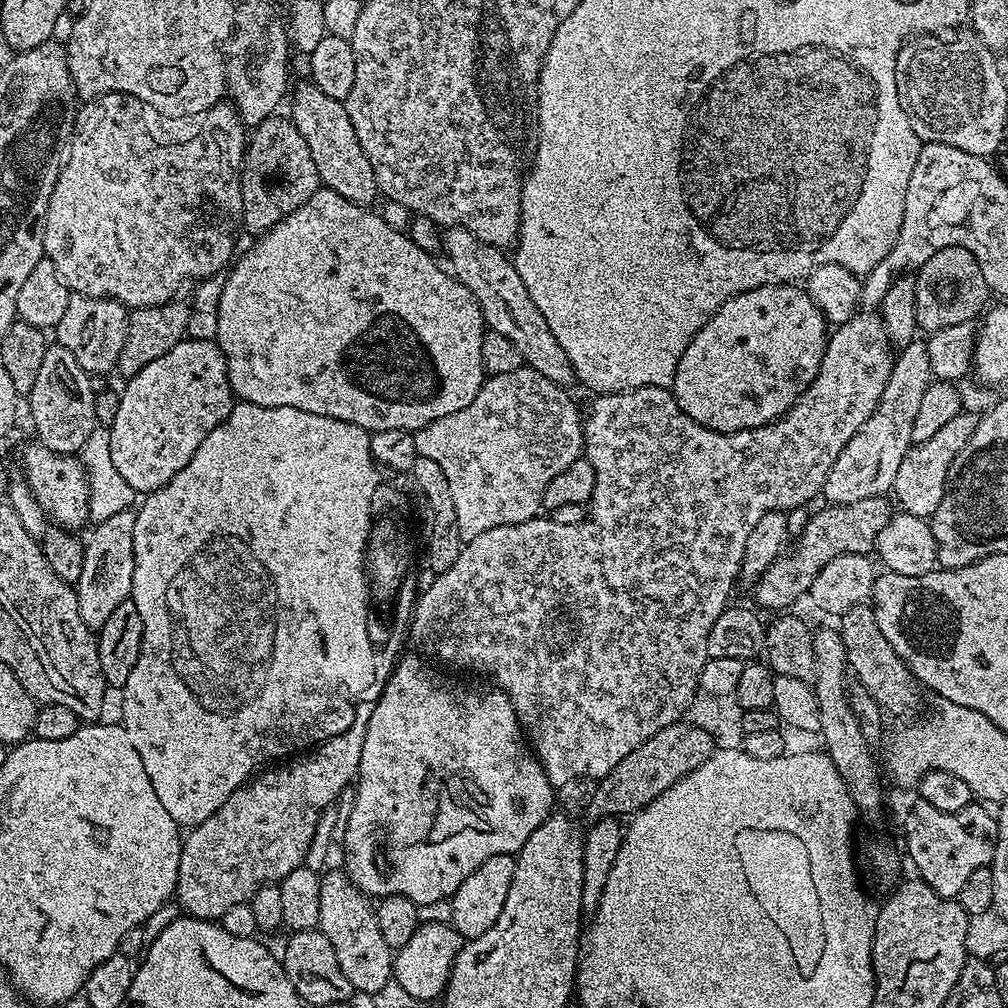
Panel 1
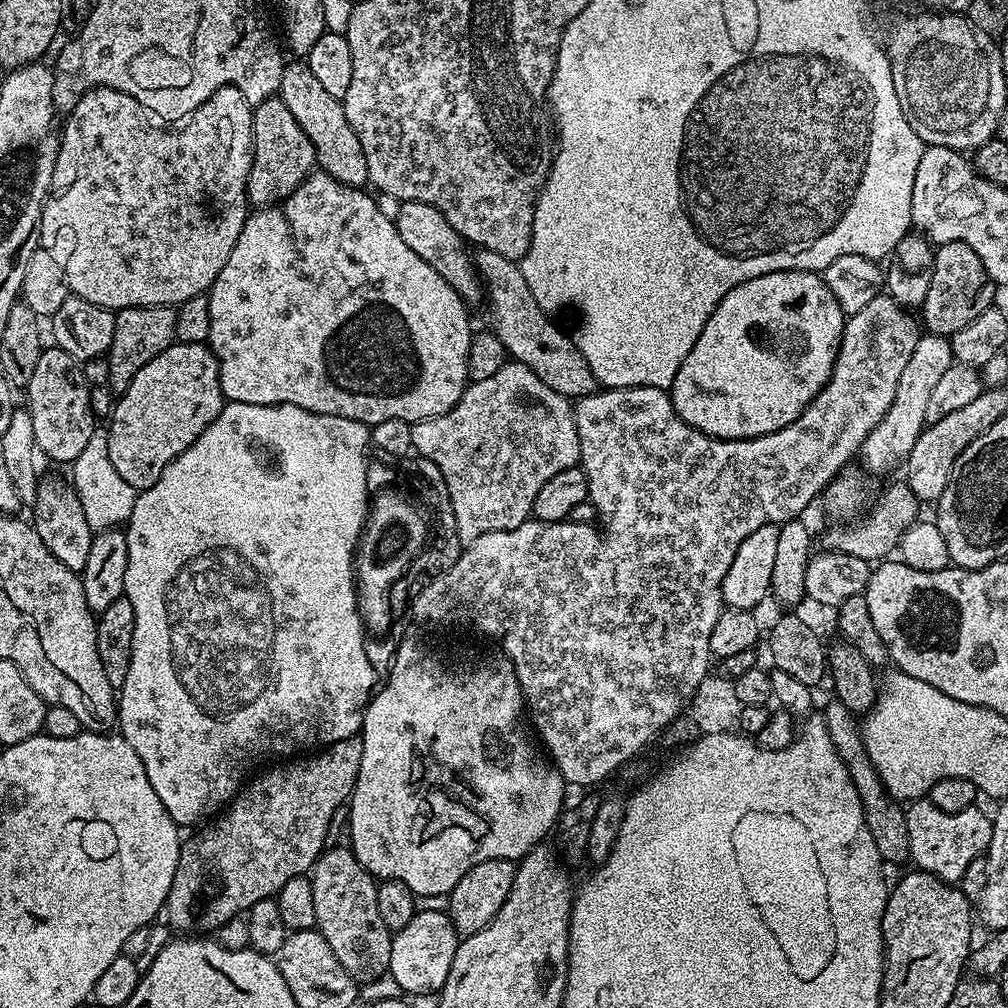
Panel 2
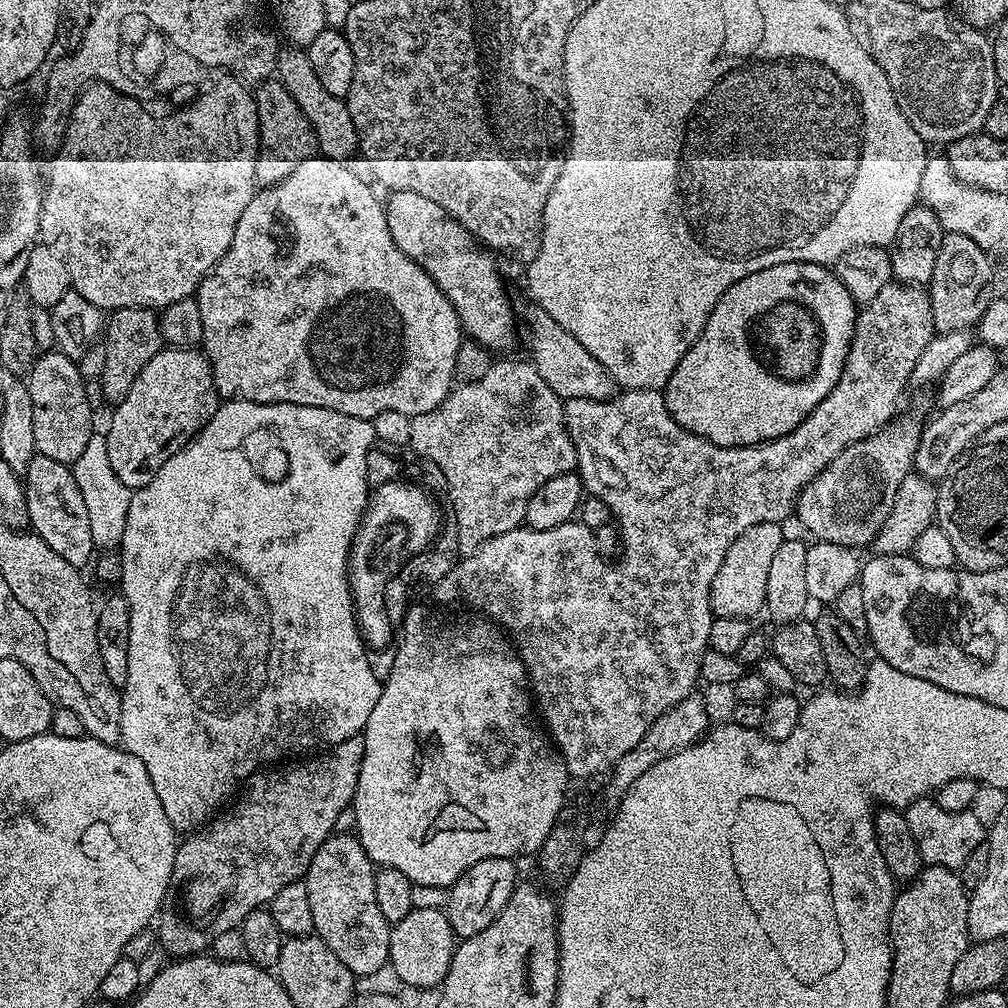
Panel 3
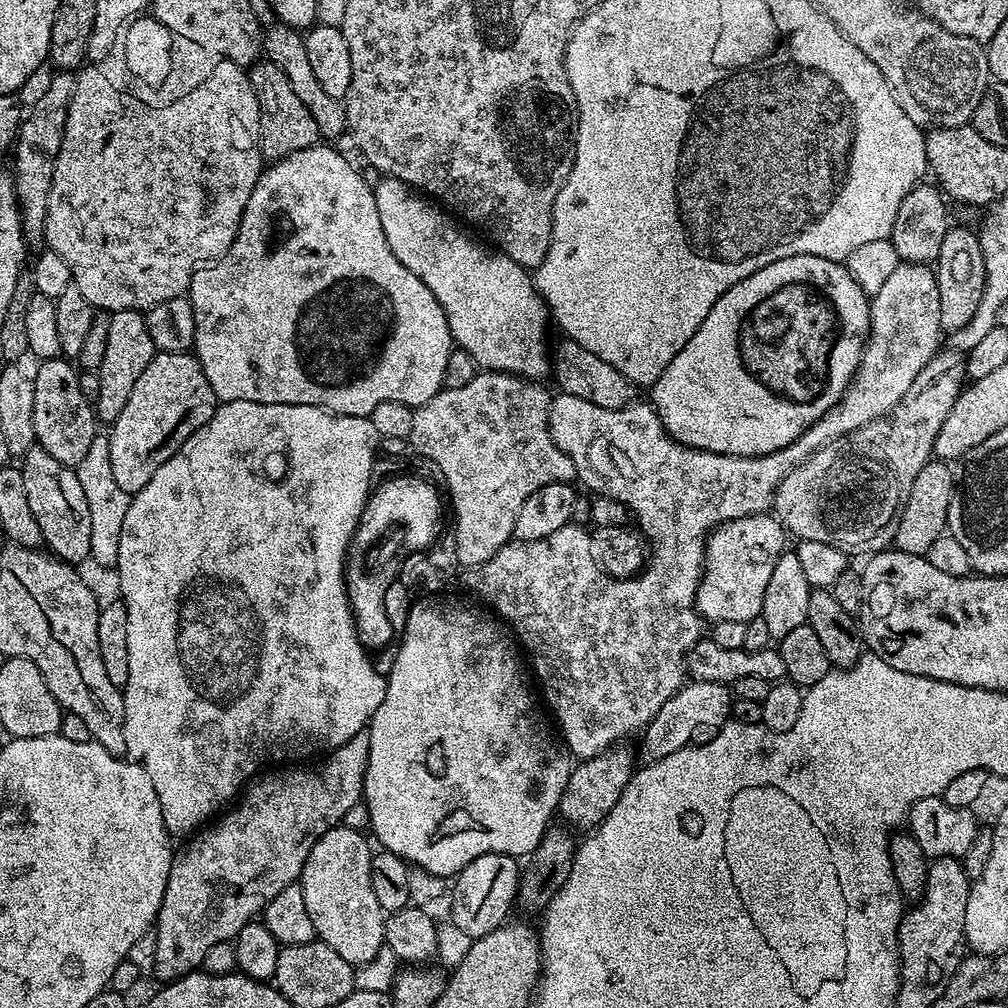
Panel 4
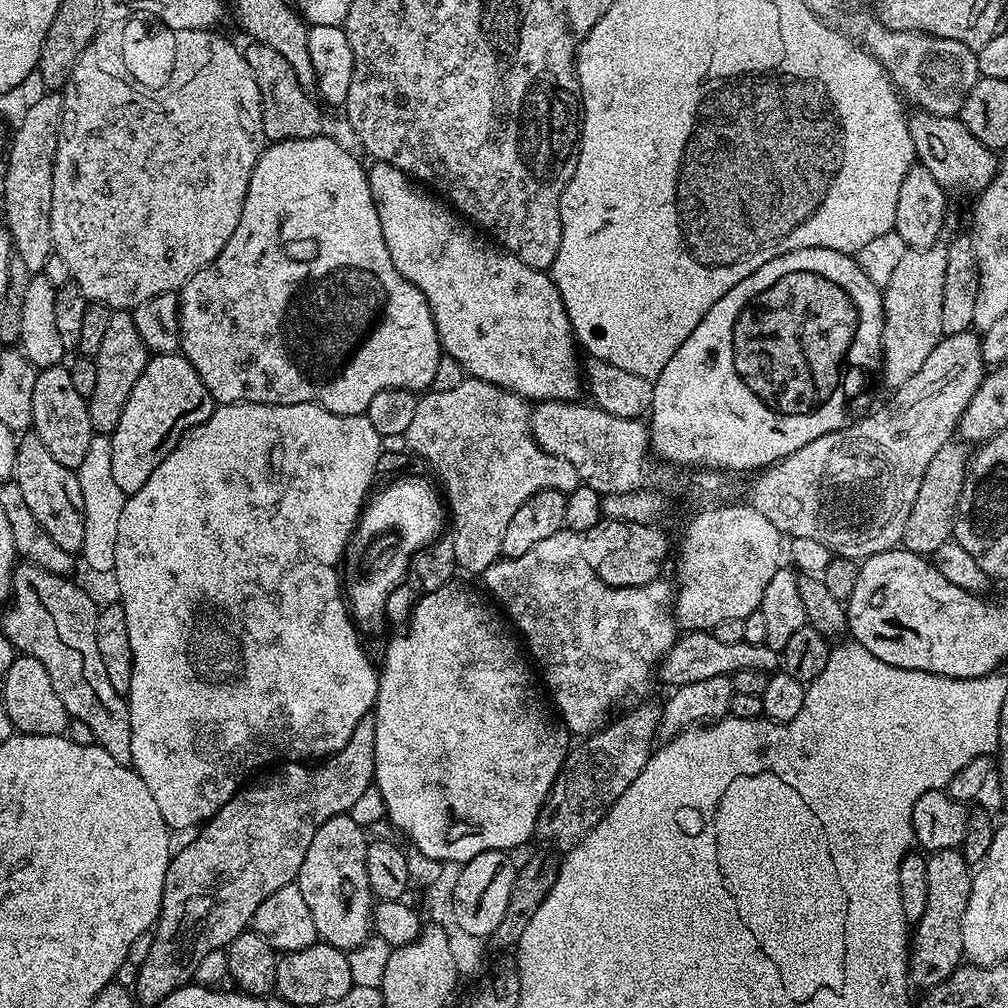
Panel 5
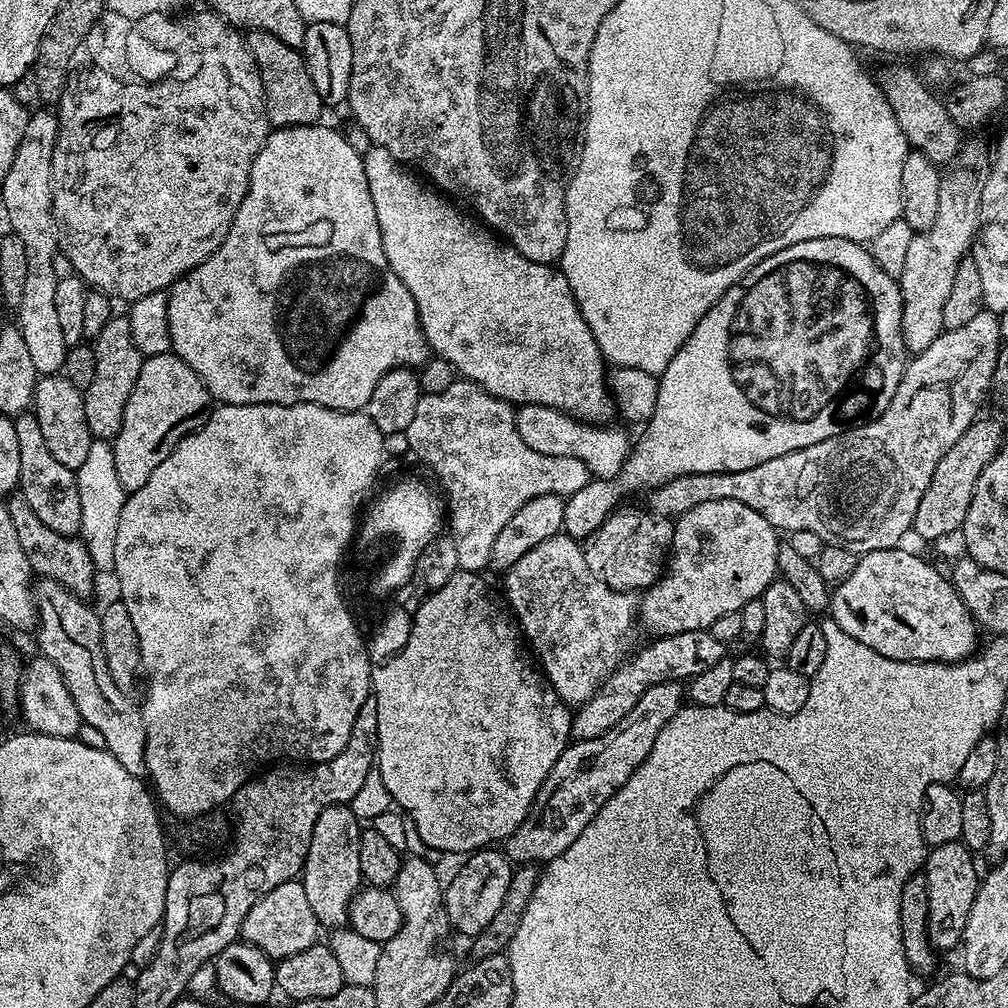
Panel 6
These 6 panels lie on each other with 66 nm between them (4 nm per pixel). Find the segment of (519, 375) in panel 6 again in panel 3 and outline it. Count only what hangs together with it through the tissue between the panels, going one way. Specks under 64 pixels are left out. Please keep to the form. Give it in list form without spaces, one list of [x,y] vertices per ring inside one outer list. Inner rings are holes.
[[[402,190],[401,192],[392,192],[389,200],[384,204],[384,213],[386,214],[386,226],[390,226],[390,238],[394,238],[394,242],[398,246],[398,250],[402,250],[408,257],[420,268],[426,270],[426,274],[430,274],[430,278],[434,278],[434,282],[438,282],[438,290],[442,290],[442,294],[446,294],[446,298],[450,298],[450,302],[454,306],[454,310],[460,319],[460,327],[463,335],[469,340],[477,340],[481,346],[491,350],[493,353],[500,354],[503,348],[508,348],[516,340],[516,332],[518,336],[518,316],[512,313],[512,300],[508,297],[508,292],[504,289],[504,280],[500,277],[500,272],[496,269],[493,253],[489,249],[481,246],[476,237],[470,235],[469,232],[462,227],[458,221],[450,215],[446,210],[442,210],[442,206],[438,206],[438,202],[430,202],[430,198],[422,198],[422,194],[414,194],[414,190]]]

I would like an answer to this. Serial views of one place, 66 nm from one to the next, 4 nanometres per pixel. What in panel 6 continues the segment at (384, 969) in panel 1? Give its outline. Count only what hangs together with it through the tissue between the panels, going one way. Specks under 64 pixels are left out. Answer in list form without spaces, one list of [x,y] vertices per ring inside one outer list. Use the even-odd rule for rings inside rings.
[[[344,802],[331,804],[317,816],[314,834],[310,834],[308,839],[306,862],[302,865],[302,883],[310,902],[310,910],[314,910],[314,918],[318,918],[325,929],[335,930],[349,923],[348,912],[351,910],[352,899],[362,888],[358,866],[358,842],[362,824]]]

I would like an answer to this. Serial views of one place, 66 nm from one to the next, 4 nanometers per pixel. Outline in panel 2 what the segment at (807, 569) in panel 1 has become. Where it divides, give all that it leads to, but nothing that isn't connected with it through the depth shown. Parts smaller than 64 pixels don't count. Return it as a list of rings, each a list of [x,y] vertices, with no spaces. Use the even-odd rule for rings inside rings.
[[[907,483],[892,484],[880,496],[872,516],[861,515],[851,522],[836,522],[824,532],[824,537],[819,538],[818,544],[821,549],[829,552],[841,552],[842,554],[854,554],[854,558],[862,558],[869,562],[880,562],[889,555],[888,552],[900,543],[900,535],[909,526],[916,523],[918,501],[915,494],[908,489]],[[821,544],[821,545],[820,545]],[[888,552],[888,553],[887,553]]]

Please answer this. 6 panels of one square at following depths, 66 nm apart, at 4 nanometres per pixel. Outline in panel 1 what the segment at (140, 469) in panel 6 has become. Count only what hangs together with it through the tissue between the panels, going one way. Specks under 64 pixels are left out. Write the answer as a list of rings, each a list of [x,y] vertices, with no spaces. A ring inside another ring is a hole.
[[[185,338],[178,346],[166,350],[162,358],[154,358],[150,366],[142,366],[138,374],[127,377],[125,384],[128,385],[119,393],[120,405],[109,427],[111,461],[136,494],[157,492],[186,466],[186,462],[190,462],[190,458],[194,458],[194,450],[202,446],[202,438],[221,424],[234,407],[226,358],[215,340]]]

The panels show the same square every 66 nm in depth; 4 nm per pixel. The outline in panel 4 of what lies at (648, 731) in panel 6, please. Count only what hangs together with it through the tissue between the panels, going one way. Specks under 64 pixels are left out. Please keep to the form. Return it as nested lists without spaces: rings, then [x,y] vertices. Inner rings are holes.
[[[624,746],[608,747],[594,757],[581,759],[573,767],[558,809],[559,819],[564,819],[565,821],[561,821],[565,825],[573,829],[591,830],[606,818],[606,814],[610,814],[614,802],[618,802],[622,790],[626,790],[634,771],[633,749],[631,752],[630,749],[622,747]]]

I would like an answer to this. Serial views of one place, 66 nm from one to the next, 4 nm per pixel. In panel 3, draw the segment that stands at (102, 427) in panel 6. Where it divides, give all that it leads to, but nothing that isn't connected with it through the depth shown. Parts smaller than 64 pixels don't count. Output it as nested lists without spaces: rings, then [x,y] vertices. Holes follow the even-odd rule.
[[[150,308],[115,309],[107,317],[106,335],[102,340],[102,348],[103,344],[104,369],[98,372],[98,379],[102,382],[105,401],[109,405],[115,406],[122,402],[122,398],[126,398],[126,394],[130,394],[130,386],[134,386],[134,378],[138,378],[138,374],[142,374],[142,366],[146,366],[146,362],[150,362],[150,358],[154,358],[154,354],[158,354],[161,348],[165,347],[164,339],[160,336],[159,315]]]

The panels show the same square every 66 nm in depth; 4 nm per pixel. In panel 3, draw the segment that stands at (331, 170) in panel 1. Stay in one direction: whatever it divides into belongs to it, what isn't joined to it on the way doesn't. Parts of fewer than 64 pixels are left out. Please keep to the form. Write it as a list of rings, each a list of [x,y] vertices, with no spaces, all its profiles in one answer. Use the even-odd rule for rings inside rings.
[[[303,47],[285,48],[285,52],[283,49],[276,57],[278,79],[284,84],[290,97],[294,98],[306,118],[310,120],[314,134],[317,135],[319,155],[342,161],[347,161],[348,156],[355,157],[358,152],[358,141],[347,103],[322,87],[322,81],[317,77],[314,66],[310,66],[310,58]]]

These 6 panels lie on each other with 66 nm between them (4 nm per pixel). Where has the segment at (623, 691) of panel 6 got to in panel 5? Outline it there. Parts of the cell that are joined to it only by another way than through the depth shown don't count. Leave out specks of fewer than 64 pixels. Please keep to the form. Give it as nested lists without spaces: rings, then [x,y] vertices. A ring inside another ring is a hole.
[[[688,630],[670,646],[662,661],[662,676],[669,686],[679,686],[686,683],[705,681],[706,678],[715,678],[719,675],[731,677],[738,670],[758,670],[759,672],[773,673],[781,667],[781,653],[775,652],[770,646],[751,644],[743,640],[733,642],[731,646],[726,642],[718,642],[711,631]]]

